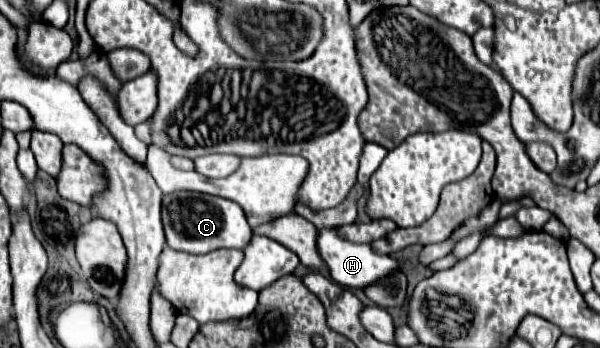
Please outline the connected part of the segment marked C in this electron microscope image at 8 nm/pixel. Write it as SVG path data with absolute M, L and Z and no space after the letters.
M174 192L164 196L162 222L168 246L188 254L208 254L218 248L244 250L254 236L240 204L198 192Z

